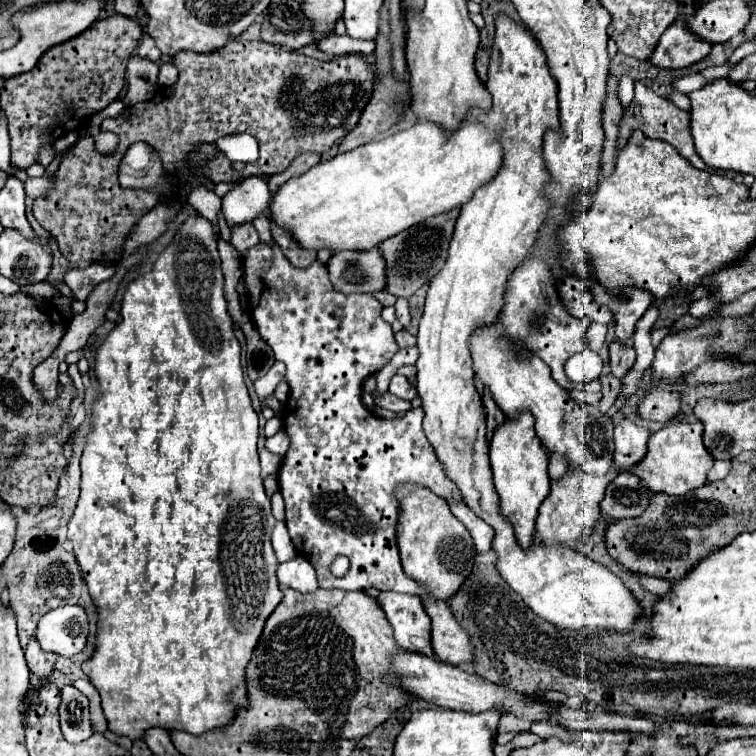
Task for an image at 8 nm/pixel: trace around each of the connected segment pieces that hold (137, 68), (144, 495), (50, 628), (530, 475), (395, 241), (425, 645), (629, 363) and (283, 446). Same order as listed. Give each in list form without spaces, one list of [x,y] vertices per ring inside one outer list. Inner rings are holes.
[[[130,56],[126,60],[126,82],[128,90],[123,98],[126,106],[133,106],[138,102],[144,102],[152,98],[156,82],[158,82],[158,70],[164,62],[172,62],[172,58],[162,56],[160,62],[150,62],[138,56]]]
[[[196,214],[196,216],[188,216],[184,224],[180,224],[176,236],[172,238],[172,244],[166,246],[158,260],[154,262],[152,270],[138,276],[136,280],[132,280],[124,292],[124,298],[120,302],[120,316],[122,322],[118,322],[114,326],[112,332],[108,332],[106,340],[102,342],[102,346],[96,350],[96,380],[98,380],[98,388],[96,388],[96,400],[92,404],[92,418],[90,418],[90,432],[86,436],[86,446],[82,452],[82,492],[80,492],[80,500],[76,506],[76,512],[72,516],[72,520],[68,522],[68,538],[74,546],[74,554],[76,560],[82,568],[84,574],[84,582],[88,584],[90,596],[98,608],[98,638],[96,638],[96,650],[94,656],[82,664],[84,674],[88,674],[90,682],[96,686],[96,690],[100,692],[102,698],[102,710],[104,716],[108,720],[108,728],[114,734],[124,734],[130,740],[142,738],[142,734],[152,728],[152,726],[160,726],[166,730],[184,730],[190,734],[202,734],[204,730],[216,728],[216,726],[224,726],[228,722],[232,722],[232,714],[236,712],[236,708],[246,706],[246,690],[244,690],[244,668],[250,662],[250,654],[252,654],[252,646],[256,646],[258,638],[260,638],[260,628],[264,628],[264,622],[268,618],[268,614],[272,614],[272,610],[280,604],[282,600],[282,592],[278,588],[278,580],[276,580],[276,556],[270,544],[270,532],[272,526],[276,524],[276,518],[270,512],[270,498],[264,492],[262,480],[260,480],[260,464],[258,464],[258,414],[254,412],[252,404],[250,404],[250,396],[248,396],[248,388],[244,384],[244,372],[242,372],[242,364],[240,364],[240,342],[234,336],[234,328],[232,328],[232,318],[228,314],[228,300],[224,296],[224,276],[220,270],[220,256],[218,256],[218,234],[212,226],[210,220],[206,220],[204,216]]]
[[[82,606],[56,608],[38,622],[36,638],[42,650],[56,652],[60,656],[74,656],[84,650],[88,638],[88,616]]]
[[[522,414],[516,422],[506,420],[496,428],[490,440],[490,466],[494,474],[494,488],[500,496],[500,512],[512,522],[520,546],[528,550],[536,534],[538,508],[550,492],[548,454],[544,454],[544,446],[536,442],[532,414]]]
[[[450,210],[450,212],[438,214],[438,216],[432,216],[380,244],[380,250],[388,262],[386,292],[390,292],[398,298],[400,296],[410,298],[422,284],[430,282],[432,276],[440,272],[440,268],[444,266],[444,260],[446,260],[446,250],[448,250],[452,232],[454,232],[456,218],[458,218],[458,210]]]
[[[382,591],[377,602],[384,610],[400,648],[434,656],[430,642],[430,618],[416,594]]]
[[[612,342],[610,344],[610,370],[614,376],[622,378],[636,362],[636,352],[632,346],[620,344],[620,342]]]
[[[280,430],[278,434],[266,440],[266,450],[272,454],[284,456],[284,450],[288,450],[288,438],[284,438],[284,430]]]

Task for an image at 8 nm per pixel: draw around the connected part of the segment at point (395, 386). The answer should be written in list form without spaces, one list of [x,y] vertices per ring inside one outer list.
[[[396,374],[390,382],[390,394],[398,396],[398,398],[404,398],[404,400],[414,400],[416,398],[416,388],[408,382],[406,376]]]

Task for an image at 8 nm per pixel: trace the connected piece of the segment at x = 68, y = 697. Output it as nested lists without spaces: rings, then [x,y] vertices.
[[[74,686],[62,688],[62,704],[58,712],[62,734],[64,738],[68,738],[68,742],[82,742],[94,734],[90,720],[90,702]]]

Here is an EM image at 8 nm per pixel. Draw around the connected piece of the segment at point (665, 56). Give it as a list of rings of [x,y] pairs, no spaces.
[[[678,18],[660,36],[650,62],[660,68],[686,68],[702,60],[710,52],[710,48],[712,44],[696,38],[692,30],[688,30],[686,20]]]

